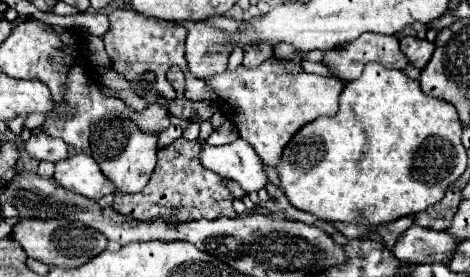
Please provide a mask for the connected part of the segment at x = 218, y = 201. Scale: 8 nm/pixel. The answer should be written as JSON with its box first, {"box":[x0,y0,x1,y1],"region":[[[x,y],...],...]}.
{"box":[112,138,236,222],"region":[[[178,138],[170,146],[162,148],[158,152],[158,164],[156,170],[150,176],[148,186],[138,194],[124,194],[116,192],[112,208],[118,214],[128,214],[128,218],[140,218],[140,220],[152,220],[152,218],[176,218],[178,222],[186,220],[216,220],[222,216],[236,216],[232,208],[232,194],[222,184],[222,176],[202,168],[198,162],[198,142],[188,142],[184,138]]]}

